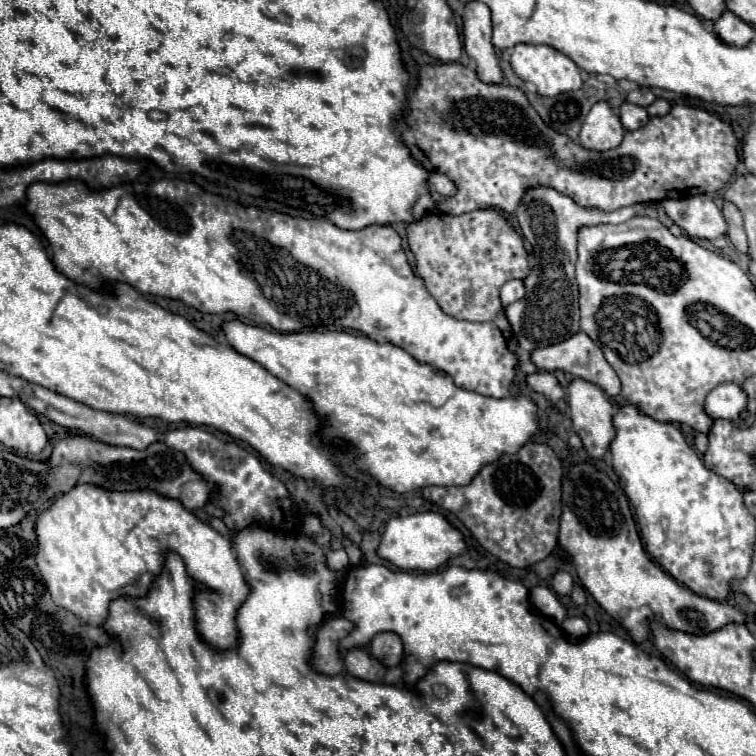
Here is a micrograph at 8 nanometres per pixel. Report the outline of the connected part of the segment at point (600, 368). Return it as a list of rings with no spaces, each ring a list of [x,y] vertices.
[[[578,332],[578,334],[574,334],[572,338],[568,338],[564,342],[546,346],[544,350],[534,350],[532,352],[532,362],[540,370],[548,370],[548,372],[552,372],[552,370],[564,370],[564,372],[572,374],[574,378],[582,378],[586,382],[592,382],[598,388],[602,388],[606,396],[618,396],[620,394],[620,380],[618,380],[616,372],[612,370],[612,366],[608,366],[602,350],[584,332]]]

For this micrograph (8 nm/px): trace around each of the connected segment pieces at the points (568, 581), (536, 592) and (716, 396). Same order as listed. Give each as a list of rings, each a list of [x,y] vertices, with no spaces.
[[[558,572],[552,580],[552,588],[558,596],[568,596],[572,592],[572,586],[574,586],[574,580],[568,572]]]
[[[536,586],[536,588],[530,590],[530,598],[532,598],[532,606],[534,606],[538,612],[550,616],[556,624],[560,624],[560,622],[566,618],[564,606],[558,602],[558,596],[556,596],[550,588],[546,588],[546,586]]]
[[[720,384],[706,396],[704,412],[714,420],[732,420],[738,418],[740,412],[746,408],[746,400],[748,398],[738,384]]]

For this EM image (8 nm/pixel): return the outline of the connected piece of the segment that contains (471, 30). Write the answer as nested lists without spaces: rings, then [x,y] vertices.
[[[466,2],[462,8],[466,54],[476,60],[476,72],[480,74],[480,78],[484,78],[484,82],[502,82],[498,56],[490,42],[492,38],[490,8],[482,2]]]

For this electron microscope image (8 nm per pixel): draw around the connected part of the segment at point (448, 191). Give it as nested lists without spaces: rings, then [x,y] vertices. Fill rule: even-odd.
[[[432,172],[430,175],[430,184],[432,184],[436,192],[443,196],[452,196],[457,191],[457,187],[453,181],[439,172]]]

